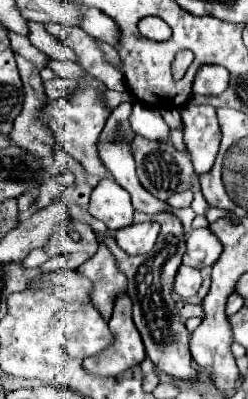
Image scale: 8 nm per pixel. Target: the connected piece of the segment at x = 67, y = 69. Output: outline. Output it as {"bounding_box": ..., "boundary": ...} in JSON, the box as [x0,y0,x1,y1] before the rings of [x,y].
{"bounding_box":[47,59,83,79],"boundary":[[[49,59],[47,67],[53,69],[57,75],[67,77],[67,79],[79,79],[83,75],[83,71],[79,69],[79,65],[75,65],[73,61],[61,61],[61,59]]]}

